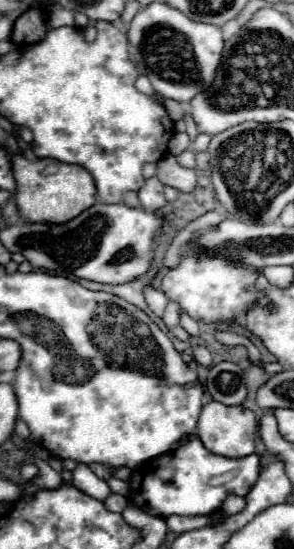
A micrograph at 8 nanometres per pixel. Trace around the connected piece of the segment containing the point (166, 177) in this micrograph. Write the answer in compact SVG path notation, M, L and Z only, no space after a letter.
M165 155L159 163L157 163L157 179L163 183L163 185L169 185L169 187L175 187L179 191L193 191L195 185L197 185L197 175L193 169L187 169L187 167L181 167L177 163L177 157L175 155Z

